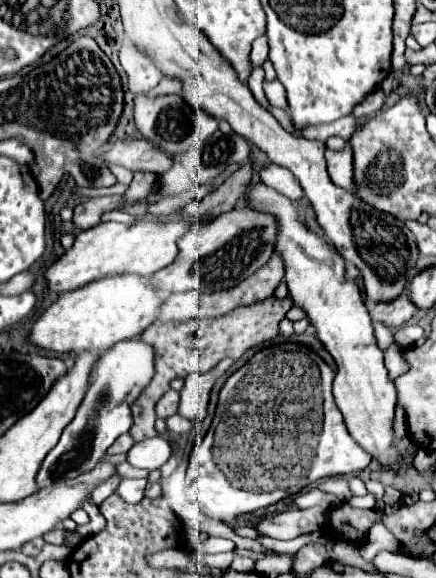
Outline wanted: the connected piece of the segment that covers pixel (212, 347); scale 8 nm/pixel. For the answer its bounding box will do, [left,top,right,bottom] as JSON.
[130,296,292,442]

